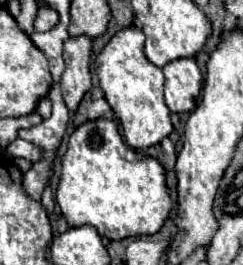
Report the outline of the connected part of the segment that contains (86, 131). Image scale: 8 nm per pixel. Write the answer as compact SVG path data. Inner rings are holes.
M98 118L78 126L62 158L62 174L56 190L56 202L68 226L94 226L108 240L156 234L172 210L164 168L158 160L138 156L124 144L114 120Z

